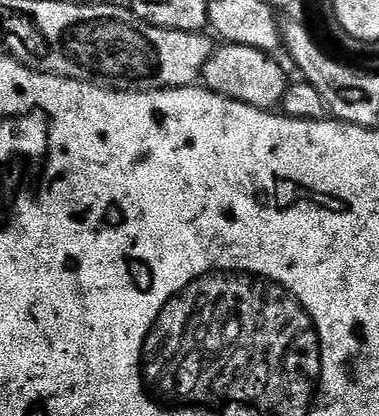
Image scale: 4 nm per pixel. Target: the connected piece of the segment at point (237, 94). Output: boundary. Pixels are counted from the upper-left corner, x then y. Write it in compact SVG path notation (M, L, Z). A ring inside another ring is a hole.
M227 43L220 46L220 49L215 48L211 52L210 58L202 67L200 77L206 89L262 110L277 108L286 92L288 78L286 79L281 67L273 60L274 57L250 46Z

